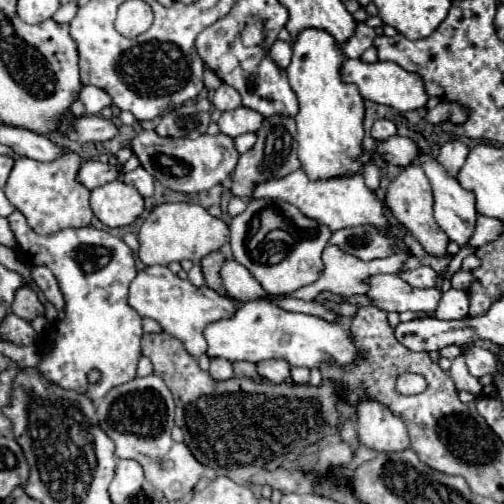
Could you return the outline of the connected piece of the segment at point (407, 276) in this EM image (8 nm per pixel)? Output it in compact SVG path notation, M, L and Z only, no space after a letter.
M417 267L417 269L411 269L411 271L405 271L405 273L399 273L401 279L405 279L411 287L419 287L419 289L425 289L425 287L435 287L437 281L439 281L439 275L431 269L431 267Z

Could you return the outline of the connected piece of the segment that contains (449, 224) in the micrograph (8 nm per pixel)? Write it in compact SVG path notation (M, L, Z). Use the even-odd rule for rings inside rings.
M425 153L419 155L421 167L433 187L433 195L435 195L435 221L439 223L439 227L447 233L447 237L451 241L455 241L459 247L465 247L475 231L475 223L477 223L477 211L475 211L475 197L471 191L465 191L457 179L449 177L445 173L445 169L437 163L435 157L429 157Z

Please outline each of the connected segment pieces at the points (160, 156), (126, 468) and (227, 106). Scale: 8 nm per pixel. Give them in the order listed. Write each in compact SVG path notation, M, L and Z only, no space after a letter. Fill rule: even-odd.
M141 131L131 141L133 153L139 157L141 167L147 169L163 187L183 193L201 193L213 185L223 183L235 169L239 161L239 151L235 149L233 137L225 133L219 135L201 135L197 139L173 139L159 137L155 131Z
M121 459L117 463L117 473L109 485L109 495L113 503L123 503L131 493L137 493L145 481L143 467L137 461Z
M221 83L221 87L215 91L213 101L211 101L219 111L231 111L235 107L241 105L241 95L237 93L237 89L233 89L227 83Z

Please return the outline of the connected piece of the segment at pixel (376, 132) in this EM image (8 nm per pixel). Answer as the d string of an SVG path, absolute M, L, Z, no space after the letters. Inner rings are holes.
M379 119L379 121L375 121L375 125L373 125L373 129L371 129L371 135L373 135L373 139L377 139L377 141L385 141L385 139L389 139L389 137L393 137L395 135L395 123L393 121L389 121L389 119Z

